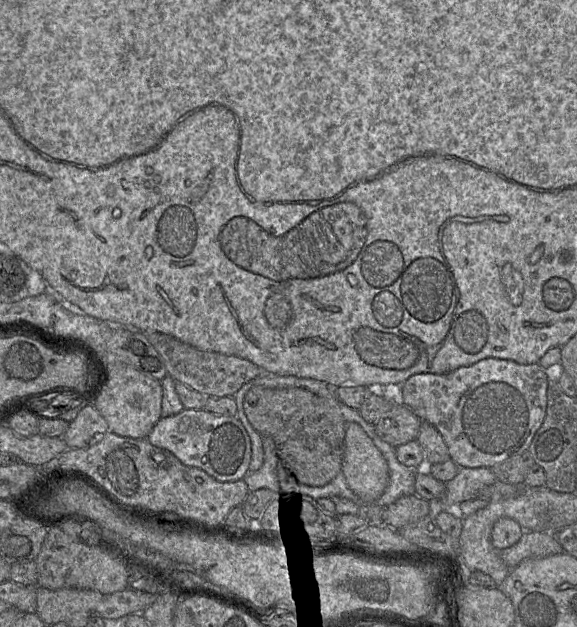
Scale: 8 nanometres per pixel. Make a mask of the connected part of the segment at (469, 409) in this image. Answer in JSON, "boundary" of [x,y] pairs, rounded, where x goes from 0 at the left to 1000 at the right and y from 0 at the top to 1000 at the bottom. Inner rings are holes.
{"boundary":[[[842,571],[771,596],[719,596],[695,614],[698,646],[731,673],[759,686],[776,715],[780,734],[795,746],[853,746],[915,719],[946,663],[948,619],[950,598],[932,579],[898,581],[865,571]]]}

